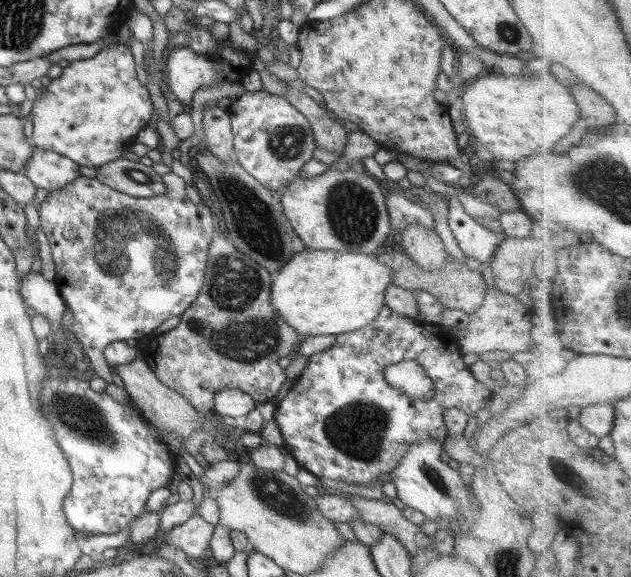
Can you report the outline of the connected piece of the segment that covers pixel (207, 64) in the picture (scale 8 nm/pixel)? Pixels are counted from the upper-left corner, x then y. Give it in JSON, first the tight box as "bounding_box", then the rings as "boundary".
{"bounding_box":[165,47,217,105],"boundary":[[[169,47],[165,54],[165,80],[172,97],[172,104],[197,105],[195,95],[202,85],[217,79],[213,63],[204,55],[185,47]]]}

